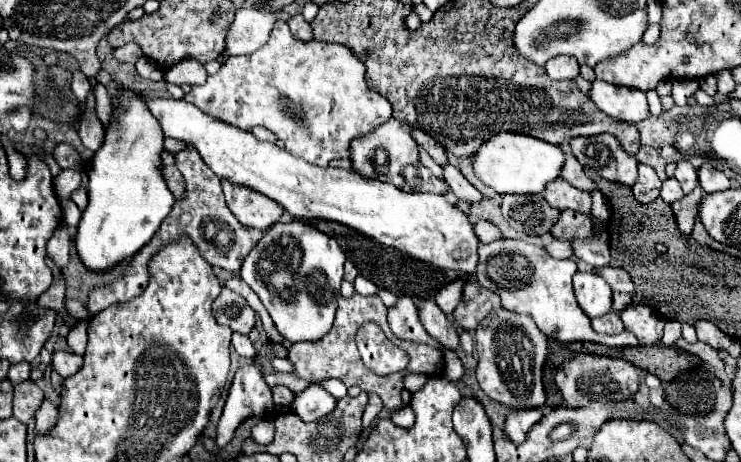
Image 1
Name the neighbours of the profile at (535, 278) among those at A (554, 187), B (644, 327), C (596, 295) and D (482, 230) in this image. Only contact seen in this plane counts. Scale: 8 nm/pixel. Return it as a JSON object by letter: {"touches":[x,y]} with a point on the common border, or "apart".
{"A":"apart","B":{"touches":[633,333]},"C":{"touches":[576,299]},"D":{"touches":[490,241]}}

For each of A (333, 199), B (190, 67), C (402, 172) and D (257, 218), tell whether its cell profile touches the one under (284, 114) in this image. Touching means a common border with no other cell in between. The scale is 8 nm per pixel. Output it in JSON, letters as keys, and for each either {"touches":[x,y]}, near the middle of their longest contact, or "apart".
{"A":{"touches":[214,117]},"B":{"touches":[202,83]},"C":{"touches":[365,134]},"D":"apart"}

